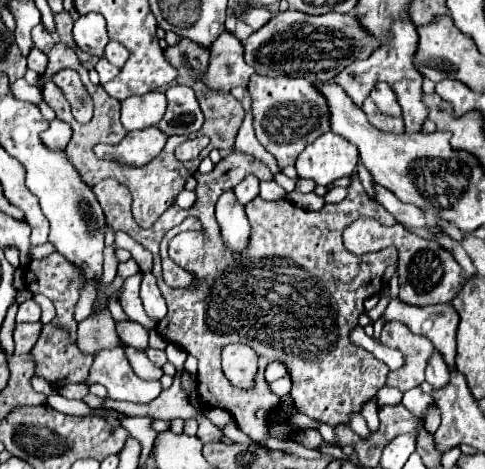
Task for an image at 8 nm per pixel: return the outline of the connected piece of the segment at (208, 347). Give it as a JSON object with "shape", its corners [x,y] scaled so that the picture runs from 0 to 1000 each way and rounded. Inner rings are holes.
{"shape":[[[480,320],[431,371],[402,371],[406,431],[394,448],[369,448],[365,437],[336,452],[324,482],[295,490],[270,456],[270,414],[241,384],[204,388],[192,409],[221,461],[229,486],[249,486],[274,512],[315,542],[315,584],[348,665],[324,687],[324,708],[357,733],[369,733],[386,755],[410,768],[406,840],[419,870],[472,874],[489,908],[526,942],[555,934],[551,904],[526,883],[538,870],[567,870],[571,844],[559,836],[542,793],[567,763],[584,768],[600,789],[600,844],[625,883],[662,896],[678,908],[715,904],[724,878],[740,878],[744,861],[769,849],[790,823],[802,785],[757,746],[720,729],[715,712],[748,670],[748,640],[781,627],[790,614],[790,576],[819,559],[819,533],[786,533],[773,542],[732,546],[707,520],[707,490],[744,461],[761,461],[794,482],[810,482],[814,465],[781,439],[748,405],[740,375],[724,371],[720,414],[699,435],[670,435],[662,448],[625,448],[596,426],[546,429],[530,420],[505,439],[518,482],[513,533],[476,542],[456,516],[454,484],[443,463],[443,431],[460,409],[485,401],[505,375],[530,375],[538,388],[559,384],[563,371],[522,333]],[[381,461],[406,461],[414,490],[373,495],[353,520],[348,537],[373,537],[369,563],[410,588],[414,606],[402,618],[348,614],[334,591],[328,516],[344,490],[369,480]],[[468,593],[476,601],[447,601]],[[476,729],[518,738],[534,759],[530,823],[522,832],[485,827],[456,789],[456,746]]]}

